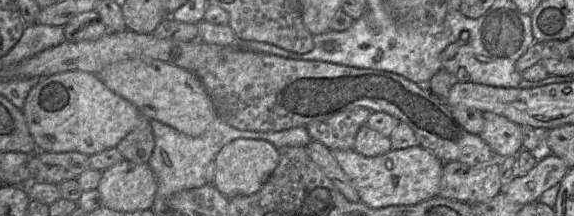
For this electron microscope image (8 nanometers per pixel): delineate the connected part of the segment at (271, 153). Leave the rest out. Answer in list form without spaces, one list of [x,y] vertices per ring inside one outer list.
[[[238,138],[217,153],[213,185],[227,198],[251,195],[261,189],[279,162],[278,149],[261,139]]]

